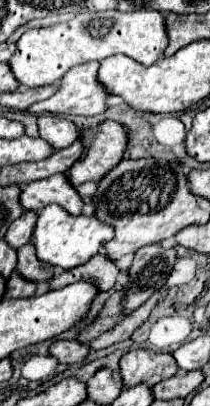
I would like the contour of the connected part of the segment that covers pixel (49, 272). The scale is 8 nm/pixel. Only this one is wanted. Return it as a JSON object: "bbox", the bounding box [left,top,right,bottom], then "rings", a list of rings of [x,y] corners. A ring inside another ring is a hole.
{"bbox":[17,243,55,281],"rings":[[[25,243],[23,247],[17,249],[19,261],[17,261],[17,271],[29,279],[29,281],[45,281],[51,279],[55,273],[55,267],[49,267],[47,263],[41,263],[33,251],[33,243]]]}

